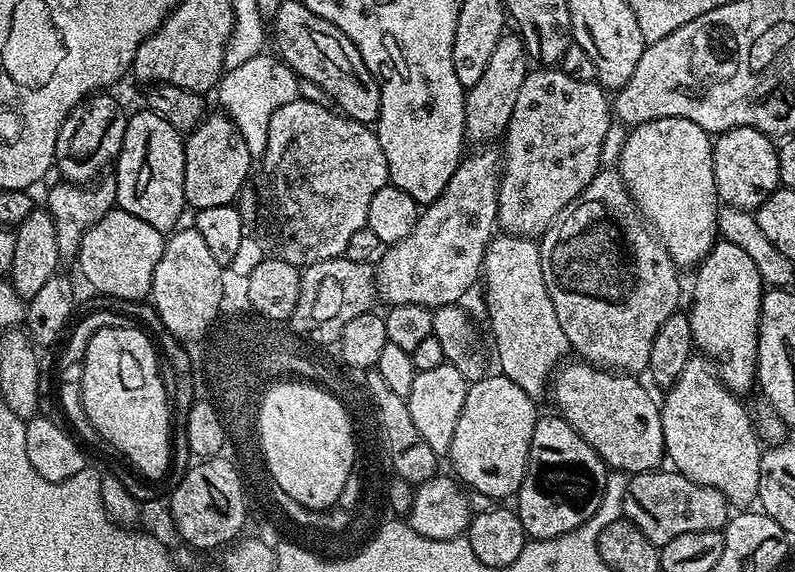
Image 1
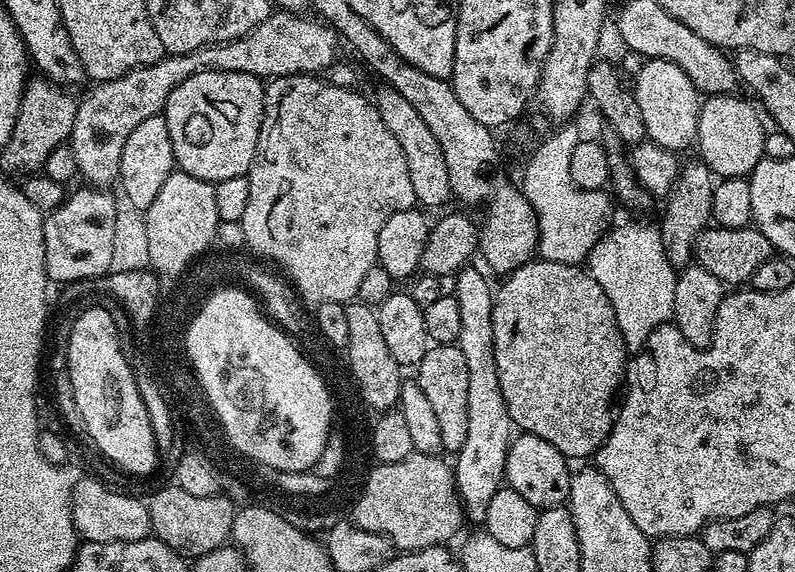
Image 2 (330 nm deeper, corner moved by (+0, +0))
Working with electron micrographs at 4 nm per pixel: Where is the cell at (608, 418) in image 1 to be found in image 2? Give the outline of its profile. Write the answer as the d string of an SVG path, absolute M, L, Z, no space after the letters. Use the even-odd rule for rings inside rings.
M533 258L529 260L527 264L518 266L518 270L514 270L505 280L508 281L506 281L501 288L497 287L495 289L492 298L492 317L494 318L494 362L498 364L498 386L502 386L502 398L506 398L506 410L510 410L510 418L512 419L513 425L515 425L520 432L529 432L538 438L546 438L550 442L550 446L554 446L558 449L565 458L573 458L572 456L595 457L596 451L604 445L612 429L612 421L614 419L614 404L612 408L612 399L614 399L615 396L617 399L618 393L621 391L622 381L626 376L626 365L630 359L630 353L628 349L624 347L624 339L618 330L618 322L614 318L614 310L610 306L610 298L606 298L606 290L602 290L602 286L598 286L598 282L594 282L594 278L583 267L574 264L563 264L562 262L550 262L549 260L542 260L539 258Z

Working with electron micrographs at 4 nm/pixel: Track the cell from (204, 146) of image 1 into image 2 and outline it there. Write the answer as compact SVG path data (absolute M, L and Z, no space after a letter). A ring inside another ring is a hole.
M222 70L194 74L178 85L170 94L162 113L170 130L175 167L194 178L202 178L213 186L226 178L247 176L256 157L260 123L264 117L264 89L265 85L259 76L252 76L249 72Z

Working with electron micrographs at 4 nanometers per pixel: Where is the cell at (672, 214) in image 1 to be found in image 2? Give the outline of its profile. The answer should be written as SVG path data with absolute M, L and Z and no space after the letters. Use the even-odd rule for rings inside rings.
M645 59L636 76L634 91L638 110L642 110L645 137L651 143L679 153L688 143L696 140L696 131L700 121L701 93L697 92L694 82L686 78L685 72L674 62Z

